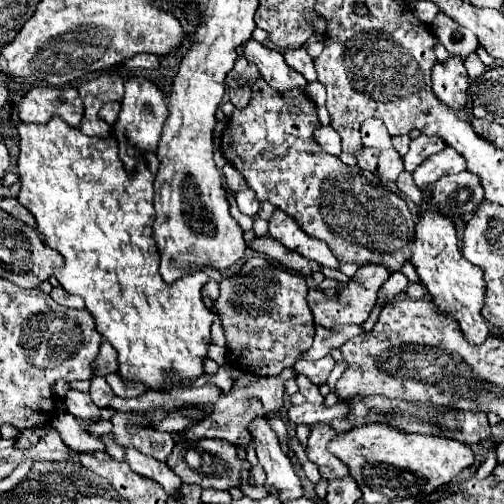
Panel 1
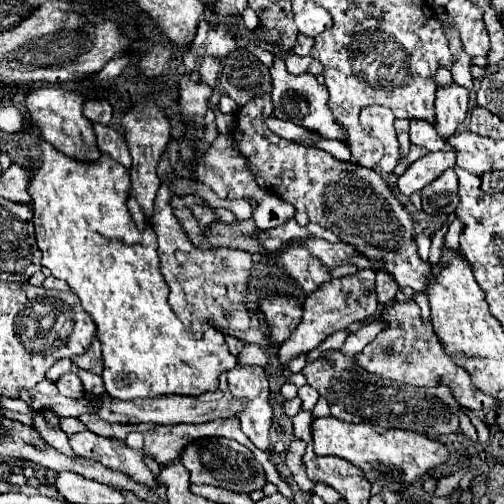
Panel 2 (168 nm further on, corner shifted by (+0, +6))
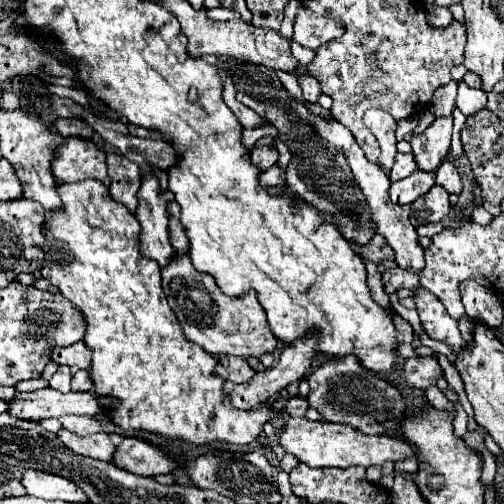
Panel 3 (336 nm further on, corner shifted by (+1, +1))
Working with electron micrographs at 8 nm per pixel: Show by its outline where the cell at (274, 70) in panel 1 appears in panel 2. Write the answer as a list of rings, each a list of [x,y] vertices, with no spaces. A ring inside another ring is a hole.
[[[278,57],[274,59],[274,67],[270,69],[272,73],[272,103],[274,103],[274,115],[278,119],[290,121],[294,125],[300,125],[304,129],[308,129],[310,133],[318,133],[320,139],[338,139],[342,143],[346,143],[346,129],[342,129],[342,125],[338,125],[338,121],[334,121],[334,115],[330,113],[328,107],[328,89],[322,85],[322,93],[312,93],[316,87],[316,77],[314,75],[290,75],[286,71],[284,61],[280,61]]]

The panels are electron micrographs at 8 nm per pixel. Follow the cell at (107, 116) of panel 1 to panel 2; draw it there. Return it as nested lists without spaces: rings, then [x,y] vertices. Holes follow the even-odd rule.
[[[86,101],[86,105],[82,107],[82,113],[86,113],[86,119],[90,123],[108,125],[112,117],[112,107],[108,101]]]

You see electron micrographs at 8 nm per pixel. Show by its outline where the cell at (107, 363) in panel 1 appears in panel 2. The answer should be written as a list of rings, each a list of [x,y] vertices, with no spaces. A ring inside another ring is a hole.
[[[94,339],[90,349],[78,357],[72,357],[72,363],[80,369],[86,369],[86,371],[92,371],[96,375],[102,373],[102,347],[100,347],[100,341]]]

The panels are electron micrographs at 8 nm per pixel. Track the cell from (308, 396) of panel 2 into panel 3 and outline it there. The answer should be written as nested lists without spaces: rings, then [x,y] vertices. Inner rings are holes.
[[[293,396],[293,398],[287,402],[285,412],[287,412],[289,416],[305,416],[307,408],[309,408],[309,402],[307,402],[305,398],[301,398],[301,396]]]

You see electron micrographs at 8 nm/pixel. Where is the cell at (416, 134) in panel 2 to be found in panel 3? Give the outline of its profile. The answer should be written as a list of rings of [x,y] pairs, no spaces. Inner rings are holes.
[[[473,204],[473,210],[471,210],[471,220],[477,222],[477,224],[489,224],[493,220],[493,216],[481,206],[481,204]]]

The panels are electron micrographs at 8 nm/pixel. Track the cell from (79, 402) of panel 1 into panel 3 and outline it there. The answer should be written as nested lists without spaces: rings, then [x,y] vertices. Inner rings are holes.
[[[59,366],[57,372],[53,374],[53,378],[49,380],[49,386],[53,390],[59,390],[59,392],[69,392],[71,390],[71,372],[69,372],[69,366]]]

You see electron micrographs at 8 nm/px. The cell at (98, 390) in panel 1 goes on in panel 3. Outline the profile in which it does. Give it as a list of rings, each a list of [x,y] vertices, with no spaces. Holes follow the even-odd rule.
[[[79,370],[75,376],[73,376],[73,380],[71,380],[71,388],[73,390],[93,390],[93,380],[91,380],[91,376],[89,376],[89,372],[87,370]]]

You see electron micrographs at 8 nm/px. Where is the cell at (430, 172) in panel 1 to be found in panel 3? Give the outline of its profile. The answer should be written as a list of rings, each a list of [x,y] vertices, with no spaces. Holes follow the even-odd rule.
[[[415,170],[413,174],[409,174],[409,178],[393,182],[389,194],[391,194],[391,200],[397,204],[411,204],[419,196],[423,196],[433,184],[435,184],[435,170],[433,172]]]

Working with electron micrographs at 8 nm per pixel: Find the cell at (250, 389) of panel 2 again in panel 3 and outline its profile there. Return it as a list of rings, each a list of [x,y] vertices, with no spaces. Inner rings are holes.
[[[237,356],[221,358],[217,364],[217,372],[223,380],[233,384],[243,384],[255,376],[255,370],[243,358],[237,358]]]

